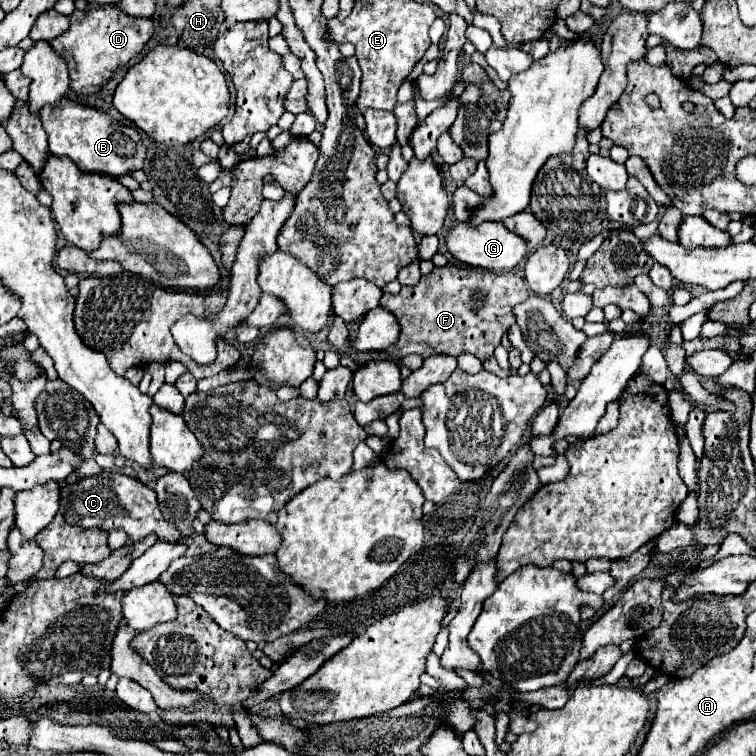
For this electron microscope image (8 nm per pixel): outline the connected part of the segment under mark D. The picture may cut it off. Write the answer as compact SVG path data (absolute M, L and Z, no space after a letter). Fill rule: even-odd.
M89 5L87 11L75 11L71 15L71 27L51 41L51 47L59 57L67 61L71 89L77 95L91 95L99 89L101 83L107 83L117 69L125 67L131 57L135 57L143 45L153 35L151 19L143 17L129 17L115 5ZM79 43L79 47L75 47Z

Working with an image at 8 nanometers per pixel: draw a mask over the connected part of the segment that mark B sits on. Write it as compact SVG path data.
M69 99L59 101L59 105L45 105L39 115L49 135L49 151L55 157L69 157L81 171L123 177L127 173L143 169L145 145L133 125L125 125L107 113Z

